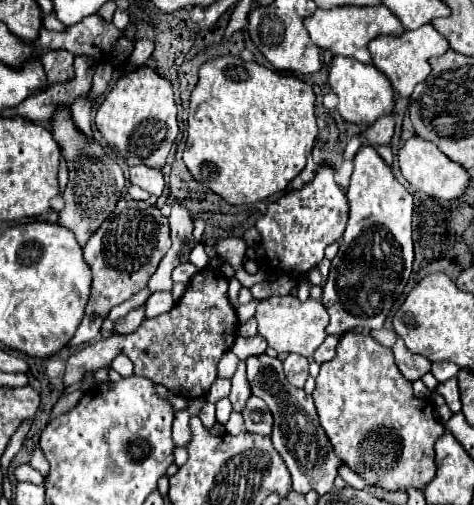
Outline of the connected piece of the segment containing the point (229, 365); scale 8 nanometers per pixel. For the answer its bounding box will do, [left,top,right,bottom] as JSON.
[217,350,239,378]

